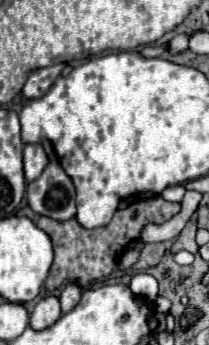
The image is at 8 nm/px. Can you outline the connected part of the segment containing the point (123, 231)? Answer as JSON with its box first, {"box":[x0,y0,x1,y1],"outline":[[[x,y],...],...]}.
{"box":[37,197,181,291],"outline":[[[161,197],[151,199],[151,201],[135,201],[127,209],[119,209],[109,225],[91,229],[91,231],[81,227],[75,219],[73,221],[53,221],[49,217],[41,217],[37,221],[37,227],[51,237],[53,249],[55,249],[55,259],[53,259],[53,265],[51,265],[47,281],[45,281],[47,291],[59,289],[65,281],[77,283],[81,289],[87,289],[91,283],[105,279],[107,275],[111,275],[115,271],[117,257],[123,255],[129,241],[135,241],[141,237],[147,223],[151,223],[151,221],[157,225],[165,223],[179,211],[181,211],[179,203],[169,203]]]}

